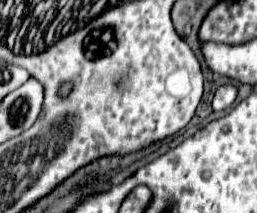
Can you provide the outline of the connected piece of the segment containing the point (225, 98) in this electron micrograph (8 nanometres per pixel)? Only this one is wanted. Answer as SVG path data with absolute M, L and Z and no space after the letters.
M228 83L228 85L220 85L220 87L216 89L216 93L214 93L212 109L214 109L214 111L224 111L224 109L228 109L228 107L234 103L236 95L238 95L236 85L232 85L232 83Z

